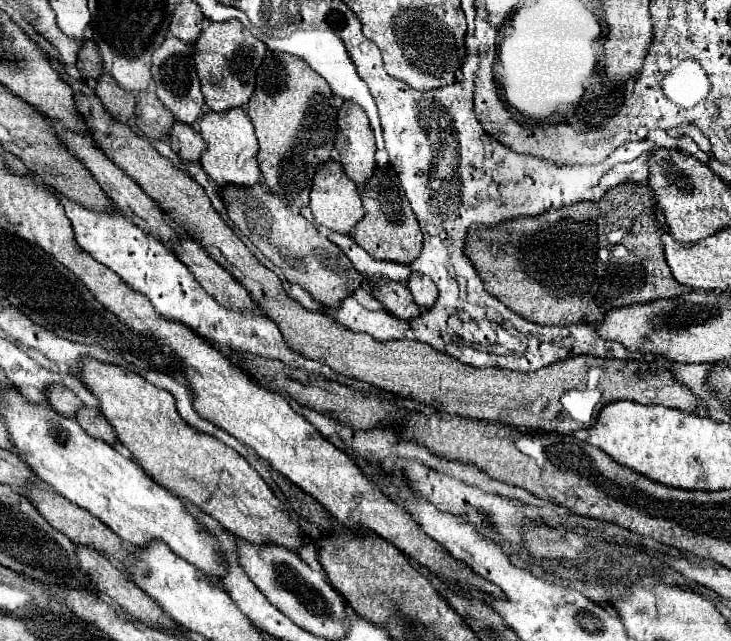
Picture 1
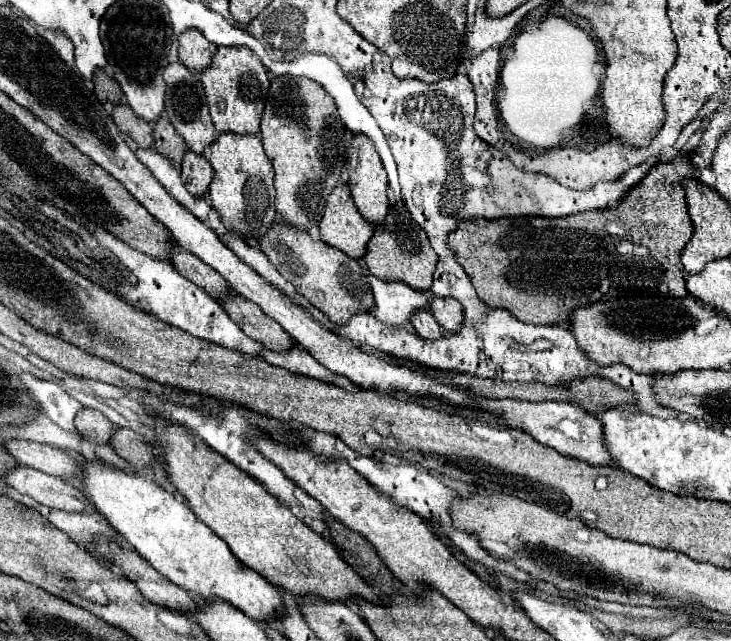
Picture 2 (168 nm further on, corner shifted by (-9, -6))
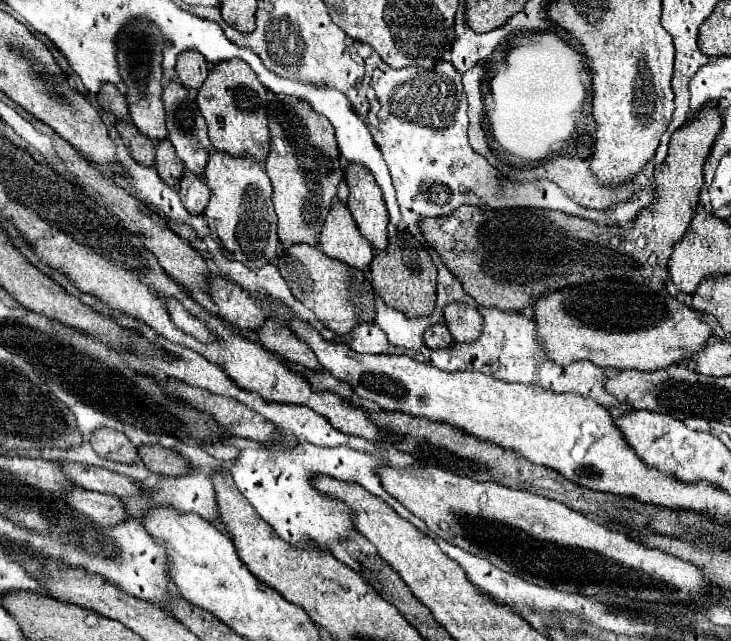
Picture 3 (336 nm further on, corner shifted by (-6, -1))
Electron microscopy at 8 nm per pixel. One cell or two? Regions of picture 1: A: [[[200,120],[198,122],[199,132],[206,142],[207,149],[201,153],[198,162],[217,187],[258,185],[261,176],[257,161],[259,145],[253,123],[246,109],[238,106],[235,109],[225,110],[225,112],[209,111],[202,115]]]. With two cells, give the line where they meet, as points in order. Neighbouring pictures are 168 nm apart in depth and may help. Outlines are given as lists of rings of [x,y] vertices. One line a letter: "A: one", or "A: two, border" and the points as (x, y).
A: one

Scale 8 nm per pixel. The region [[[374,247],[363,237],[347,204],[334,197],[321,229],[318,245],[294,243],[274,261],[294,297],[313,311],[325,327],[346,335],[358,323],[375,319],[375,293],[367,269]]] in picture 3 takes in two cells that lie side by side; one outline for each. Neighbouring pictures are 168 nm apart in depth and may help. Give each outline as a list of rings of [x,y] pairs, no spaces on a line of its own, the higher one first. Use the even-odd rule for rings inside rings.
[[[334,197],[331,210],[321,229],[318,245],[328,257],[367,270],[374,257],[374,247],[363,237],[347,204]]]
[[[294,243],[274,261],[294,297],[313,311],[325,327],[338,335],[346,335],[358,323],[375,319],[375,293],[367,270],[356,269],[340,259],[333,259],[319,245]]]

